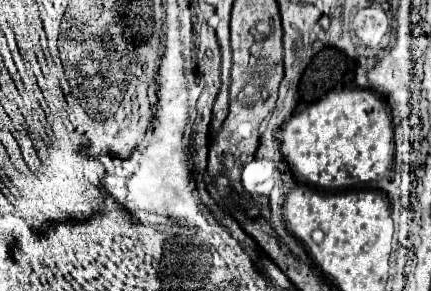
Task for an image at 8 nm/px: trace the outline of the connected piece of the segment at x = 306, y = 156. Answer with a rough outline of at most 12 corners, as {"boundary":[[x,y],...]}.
{"boundary":[[339,90],[293,114],[281,154],[309,184],[379,182],[391,110]]}

